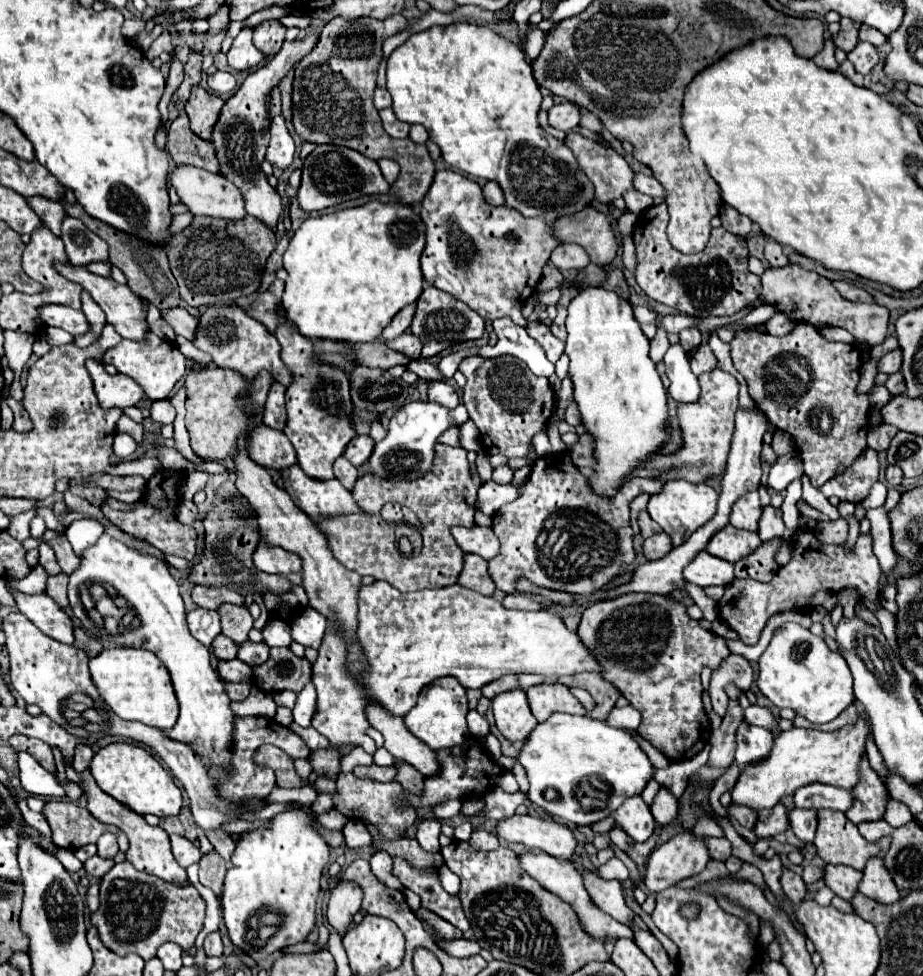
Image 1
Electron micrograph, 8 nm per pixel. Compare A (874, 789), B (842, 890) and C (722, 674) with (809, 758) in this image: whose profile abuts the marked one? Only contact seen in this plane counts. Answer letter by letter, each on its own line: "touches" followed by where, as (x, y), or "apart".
A: touches (857, 771)
B: apart
C: apart

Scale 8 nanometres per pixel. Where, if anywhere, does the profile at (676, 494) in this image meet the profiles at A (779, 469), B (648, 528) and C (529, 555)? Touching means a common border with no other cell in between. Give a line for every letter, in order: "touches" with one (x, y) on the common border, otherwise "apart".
A: apart
B: touches (653, 520)
C: touches (659, 491)

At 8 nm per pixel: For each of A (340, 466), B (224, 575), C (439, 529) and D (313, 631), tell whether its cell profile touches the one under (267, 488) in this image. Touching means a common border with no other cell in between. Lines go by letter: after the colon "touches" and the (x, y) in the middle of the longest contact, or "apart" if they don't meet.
A: apart
B: touches (259, 530)
C: touches (332, 552)
D: touches (319, 611)

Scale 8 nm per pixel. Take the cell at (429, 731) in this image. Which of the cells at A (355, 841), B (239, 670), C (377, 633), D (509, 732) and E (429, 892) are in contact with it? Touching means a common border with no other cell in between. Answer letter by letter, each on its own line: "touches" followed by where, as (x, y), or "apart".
A: apart
B: apart
C: touches (430, 683)
D: apart
E: apart

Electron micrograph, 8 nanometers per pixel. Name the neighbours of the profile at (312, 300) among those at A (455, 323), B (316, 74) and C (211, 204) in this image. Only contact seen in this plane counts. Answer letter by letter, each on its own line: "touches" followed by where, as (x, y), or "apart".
A: touches (421, 293)
B: touches (409, 204)
C: apart

